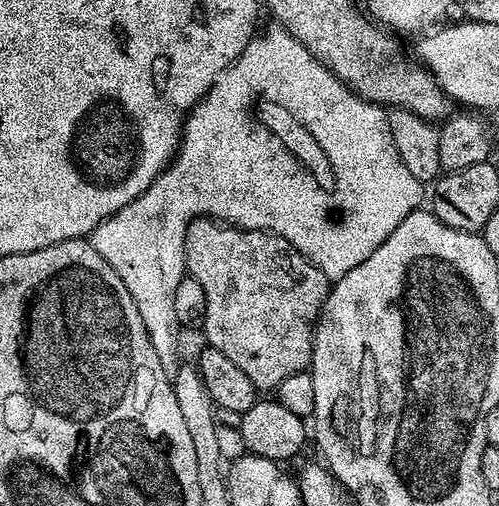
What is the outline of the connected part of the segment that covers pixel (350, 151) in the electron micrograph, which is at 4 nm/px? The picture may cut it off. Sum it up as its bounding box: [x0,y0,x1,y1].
[89,24,425,352]

